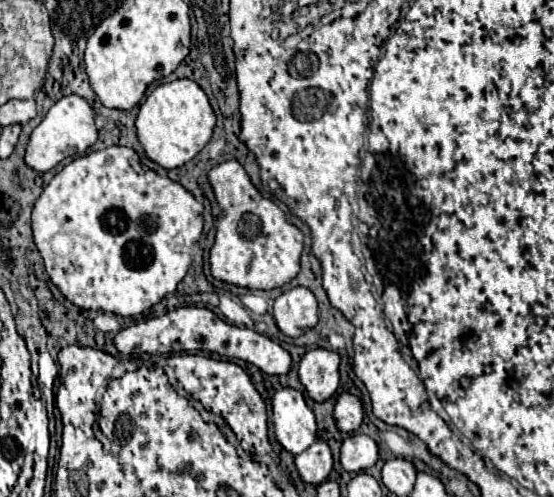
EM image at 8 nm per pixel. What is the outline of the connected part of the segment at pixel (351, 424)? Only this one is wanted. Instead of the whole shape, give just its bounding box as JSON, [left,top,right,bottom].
[335,393,363,433]

